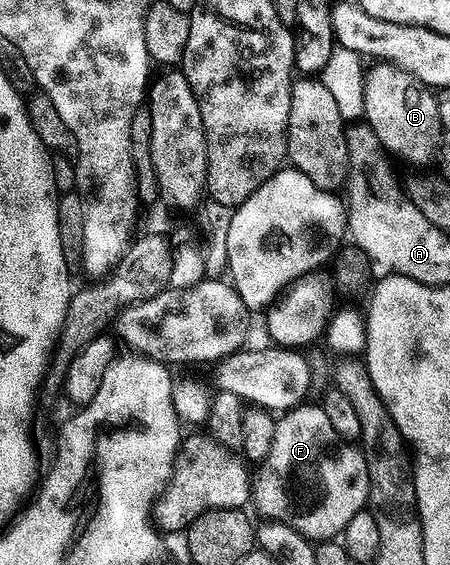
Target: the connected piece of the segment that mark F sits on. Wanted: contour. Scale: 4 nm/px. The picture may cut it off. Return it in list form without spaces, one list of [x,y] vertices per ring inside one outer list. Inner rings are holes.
[[[299,405],[283,412],[276,419],[274,445],[261,464],[260,472],[255,472],[252,480],[251,502],[261,511],[261,516],[290,525],[313,541],[332,541],[343,536],[346,525],[350,525],[354,513],[365,510],[368,502],[370,477],[366,469],[366,457],[355,442],[334,433],[334,425],[326,418],[319,405]]]

